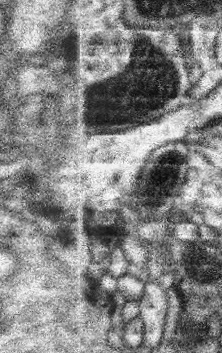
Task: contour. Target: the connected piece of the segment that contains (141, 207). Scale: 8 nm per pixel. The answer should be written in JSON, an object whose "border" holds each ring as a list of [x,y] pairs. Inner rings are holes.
{"border":[[[178,141],[156,148],[152,152],[148,158],[148,165],[140,173],[139,184],[127,201],[128,207],[137,212],[139,222],[152,223],[159,219],[167,219],[167,217],[170,217],[170,220],[175,220],[172,213],[175,208],[175,199],[179,196],[189,171],[187,163],[189,151],[184,141]]]}

